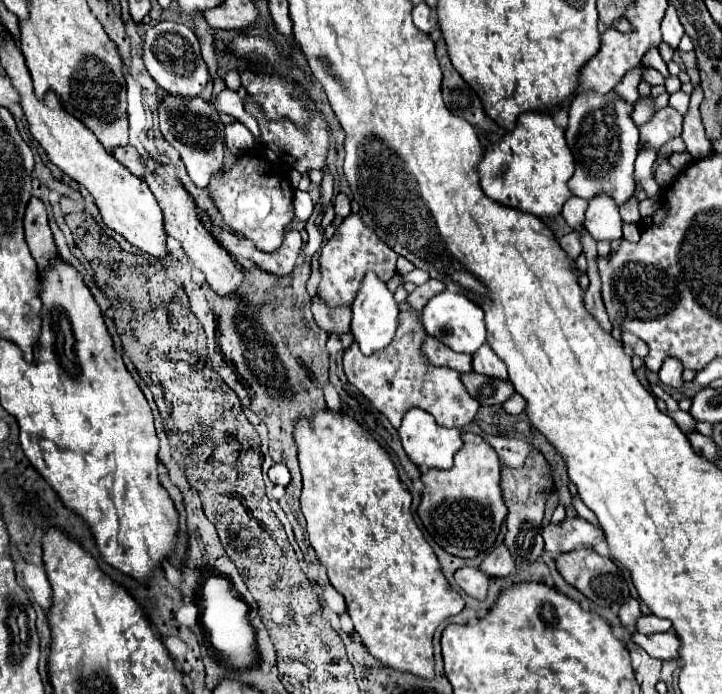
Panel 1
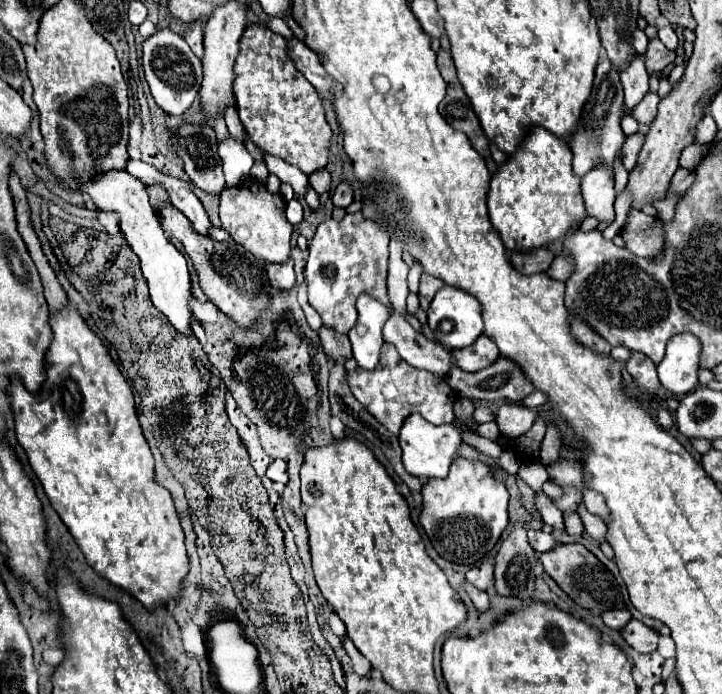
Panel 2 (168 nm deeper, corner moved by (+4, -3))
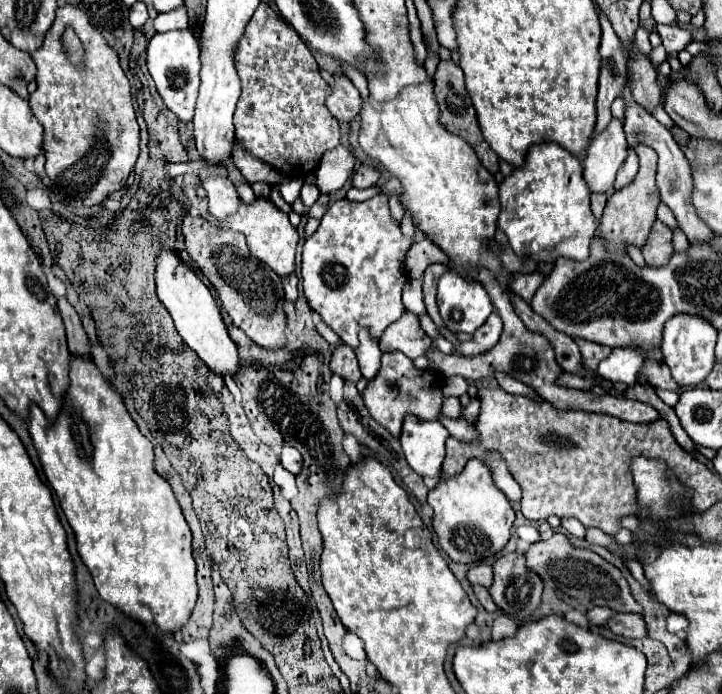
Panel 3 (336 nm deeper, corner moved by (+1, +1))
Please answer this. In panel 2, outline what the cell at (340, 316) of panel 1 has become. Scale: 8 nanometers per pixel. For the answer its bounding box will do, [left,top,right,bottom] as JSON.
[319,327,351,361]

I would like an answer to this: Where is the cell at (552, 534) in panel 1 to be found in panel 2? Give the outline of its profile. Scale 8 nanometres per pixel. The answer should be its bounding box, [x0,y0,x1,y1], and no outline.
[529,531,557,553]

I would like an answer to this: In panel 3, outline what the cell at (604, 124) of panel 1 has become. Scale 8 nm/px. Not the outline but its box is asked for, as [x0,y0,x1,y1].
[594,13,626,137]

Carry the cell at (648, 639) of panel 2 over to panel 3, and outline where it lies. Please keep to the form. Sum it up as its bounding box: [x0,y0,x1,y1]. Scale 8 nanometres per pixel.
[608,613,648,639]

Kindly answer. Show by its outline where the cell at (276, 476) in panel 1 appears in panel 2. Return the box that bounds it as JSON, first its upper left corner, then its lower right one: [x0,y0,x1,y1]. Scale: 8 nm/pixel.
[267,459,289,483]

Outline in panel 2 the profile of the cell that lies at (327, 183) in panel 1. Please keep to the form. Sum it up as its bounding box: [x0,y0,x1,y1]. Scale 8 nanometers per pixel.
[235,25,331,175]

